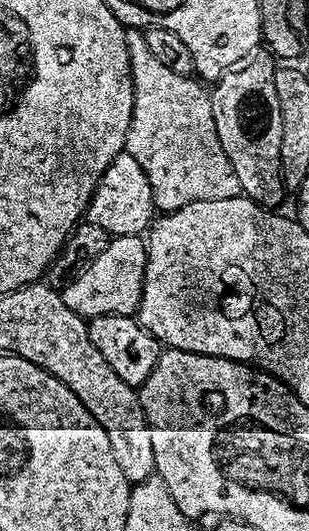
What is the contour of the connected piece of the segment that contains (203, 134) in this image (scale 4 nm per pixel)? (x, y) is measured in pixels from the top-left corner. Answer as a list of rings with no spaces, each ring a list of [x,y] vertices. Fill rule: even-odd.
[[[134,30],[127,35],[126,49],[130,55],[130,77],[134,79],[134,117],[126,135],[125,151],[140,162],[140,170],[144,170],[148,186],[152,186],[155,209],[165,214],[180,210],[180,206],[188,206],[188,202],[217,202],[220,198],[242,195],[232,162],[228,162],[220,138],[216,138],[209,91],[205,87],[202,89],[203,85],[197,79],[175,74],[168,70],[168,66],[163,66],[152,55],[152,50],[148,50],[146,37],[141,31]]]

